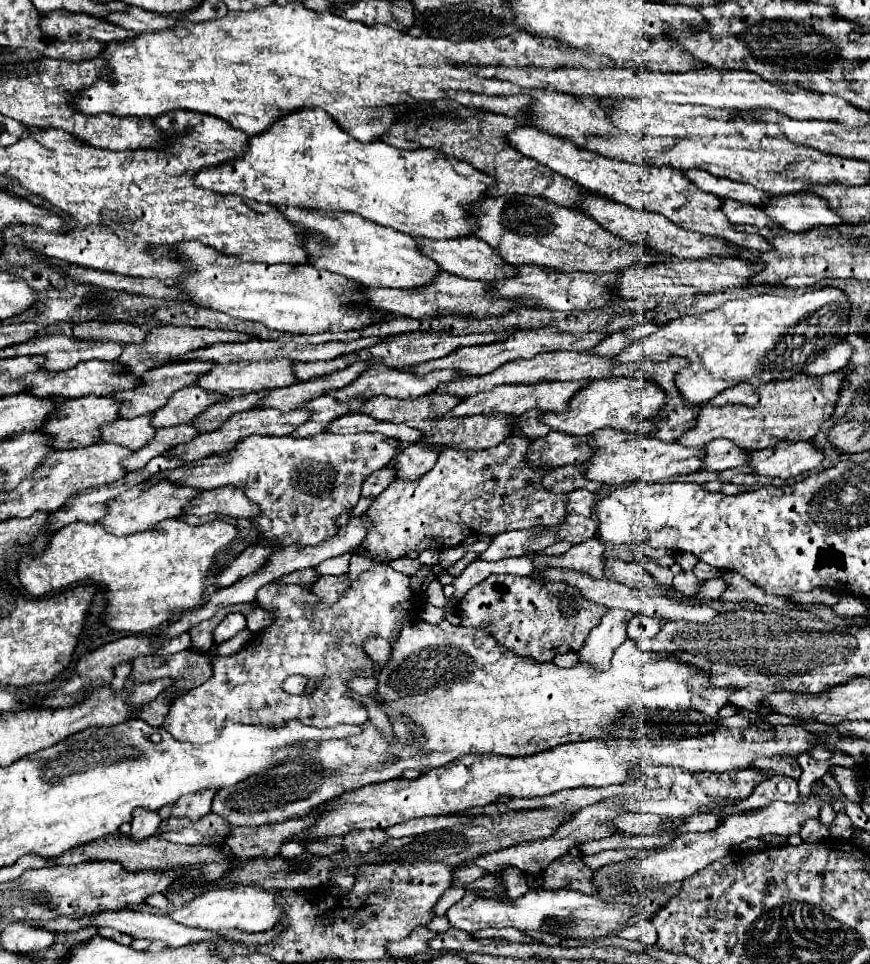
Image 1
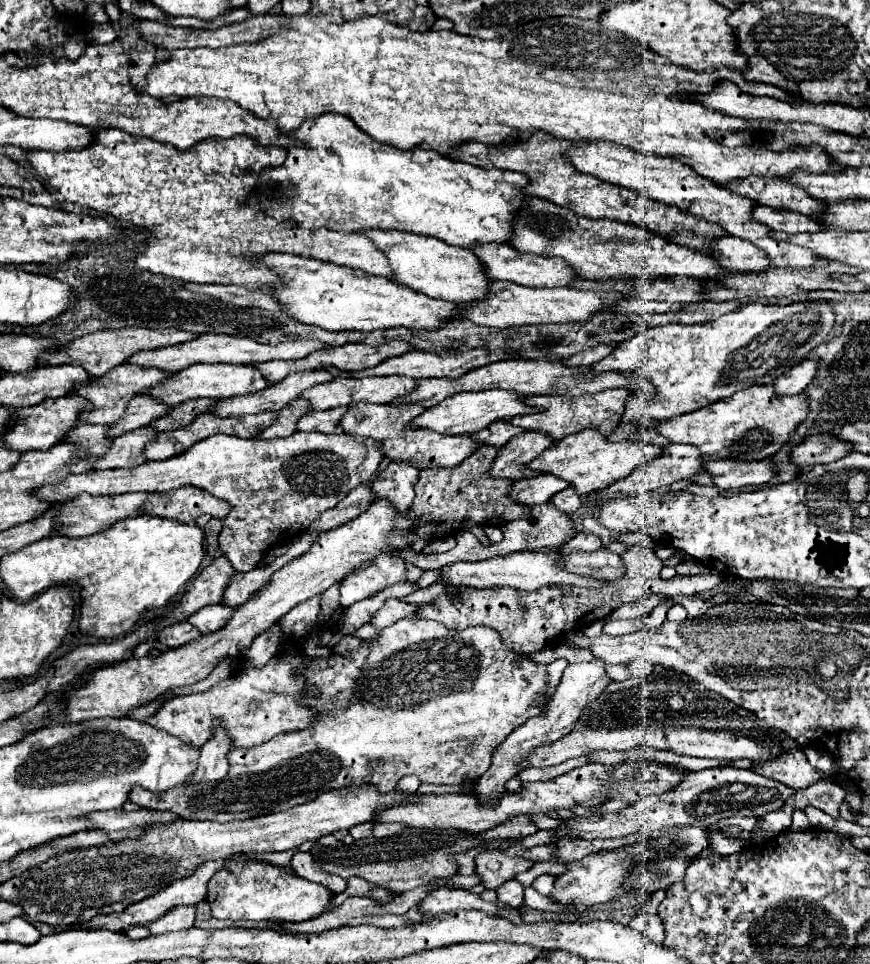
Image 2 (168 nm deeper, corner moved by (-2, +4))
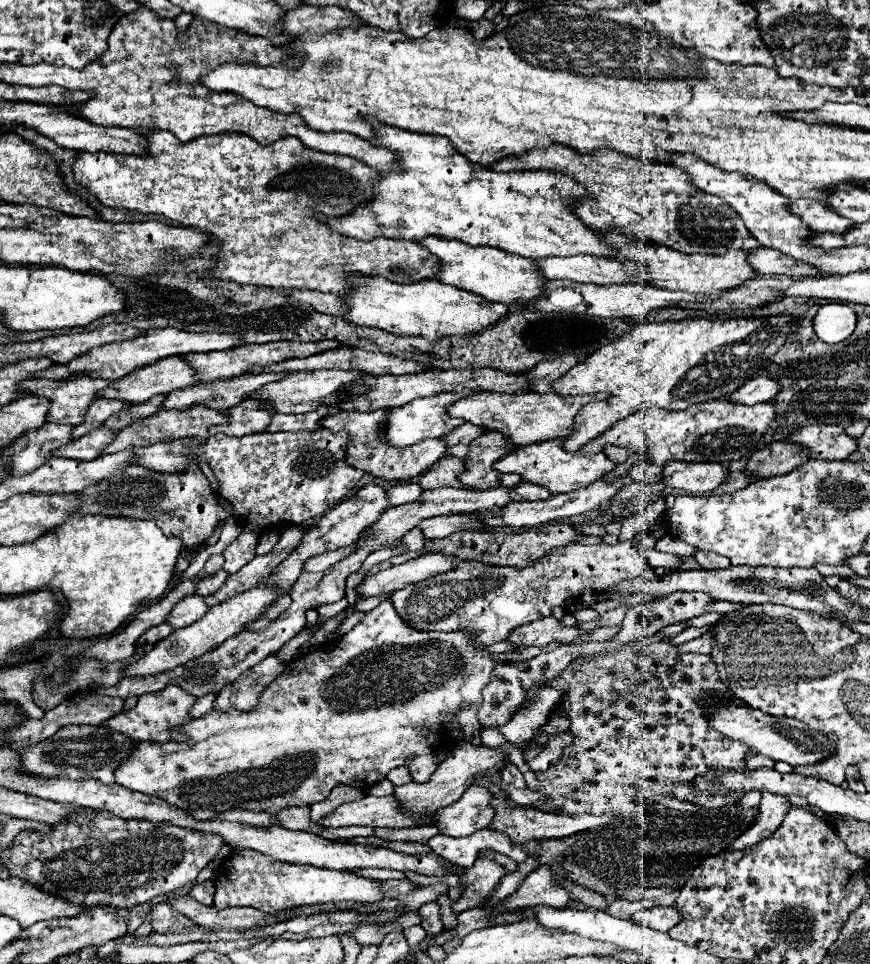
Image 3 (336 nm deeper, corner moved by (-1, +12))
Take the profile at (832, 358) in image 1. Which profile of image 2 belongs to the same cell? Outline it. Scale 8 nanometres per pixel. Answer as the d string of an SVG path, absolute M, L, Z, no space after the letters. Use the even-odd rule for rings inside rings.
M803 360L801 364L789 368L785 374L781 374L771 386L775 390L775 396L795 396L801 394L805 390L805 386L809 384L809 380L813 380L813 372L817 372L815 368L817 360Z

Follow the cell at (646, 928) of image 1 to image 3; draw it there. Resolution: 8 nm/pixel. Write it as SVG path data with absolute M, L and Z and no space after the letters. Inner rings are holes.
M654 906L654 908L640 910L638 914L634 914L634 922L648 926L652 930L658 930L658 932L668 932L676 922L680 922L680 916L676 908Z

